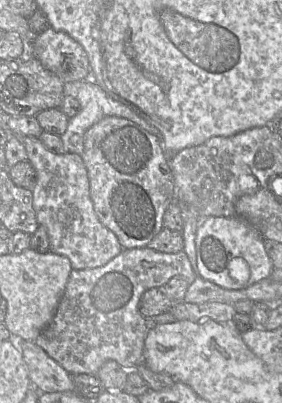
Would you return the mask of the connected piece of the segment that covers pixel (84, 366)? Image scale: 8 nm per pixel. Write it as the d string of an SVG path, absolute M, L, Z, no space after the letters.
M147 246L123 249L119 255L101 267L83 270L72 269L53 319L34 343L71 376L96 375L100 367L107 361L115 361L125 370L133 370L142 362L144 341L148 331L146 319L139 312L141 297L145 291L159 288L175 276L185 278L188 283L192 283L198 277L186 253L183 250L175 254L162 253Z

